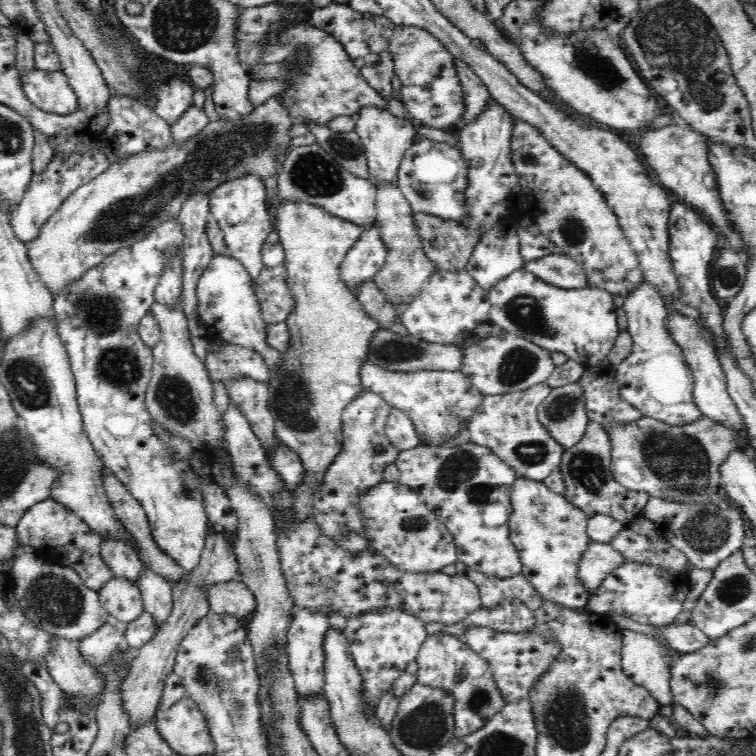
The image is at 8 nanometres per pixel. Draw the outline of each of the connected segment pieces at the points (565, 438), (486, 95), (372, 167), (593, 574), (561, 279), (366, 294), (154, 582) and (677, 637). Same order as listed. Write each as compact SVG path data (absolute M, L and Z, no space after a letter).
M578 383L553 388L538 405L538 421L564 448L580 442L589 422Z
M455 57L455 67L459 79L461 80L466 111L463 113L462 120L445 131L459 141L460 130L462 130L466 124L474 122L474 120L480 116L480 113L488 108L487 102L492 96L487 86L481 81L481 78L468 66L468 64L458 59L458 57Z
M366 106L356 115L355 132L365 147L365 156L369 166L369 180L377 187L378 184L398 184L398 171L406 150L416 142L416 124L410 119L400 119L388 110Z
M590 541L579 560L577 572L586 593L593 594L604 578L624 561L628 560L612 548L610 543Z
M563 252L530 260L523 267L527 272L554 287L576 289L589 286L589 280L582 266L564 255Z
M374 279L365 280L358 289L357 299L363 304L366 313L374 319L381 328L388 328L394 322L400 321L400 312L395 310L382 291L378 290Z
M148 568L138 576L137 584L142 594L143 609L152 615L160 630L173 610L173 585Z
M689 621L686 624L668 624L668 626L656 627L656 631L662 635L662 639L677 653L694 653L699 648L708 644L708 636Z

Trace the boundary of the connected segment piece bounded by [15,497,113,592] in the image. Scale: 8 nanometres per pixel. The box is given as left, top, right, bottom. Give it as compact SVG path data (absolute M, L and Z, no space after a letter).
M52 497L28 508L15 529L20 543L34 547L37 555L43 560L72 567L93 590L99 592L113 577L112 571L101 557L103 538L77 514Z

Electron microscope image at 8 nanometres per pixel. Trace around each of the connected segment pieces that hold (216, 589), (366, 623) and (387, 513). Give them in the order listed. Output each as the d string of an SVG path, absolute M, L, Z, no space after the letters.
M240 579L214 584L207 596L211 612L234 616L240 622L250 621L257 608L255 595Z
M382 608L347 618L343 634L349 641L350 655L362 675L361 693L367 712L375 712L382 694L391 690L394 682L405 674L407 664L418 657L422 643L429 636L425 623L418 616L403 612L402 608Z
M380 482L358 500L364 531L371 550L382 553L386 560L404 572L436 572L456 564L454 535L442 519L428 508L418 492L396 482Z

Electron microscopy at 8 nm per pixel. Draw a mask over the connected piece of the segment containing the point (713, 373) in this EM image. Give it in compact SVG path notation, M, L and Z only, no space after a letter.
M670 309L667 314L666 326L671 337L679 344L682 349L686 364L690 367L694 377L693 401L701 410L702 415L712 422L722 423L732 427L738 433L736 447L740 447L746 455L752 455L753 449L748 446L748 432L742 415L738 413L738 407L730 398L727 391L727 378L721 367L719 358L716 356L714 347L712 347L702 336L700 326L694 318L690 318L680 311Z

